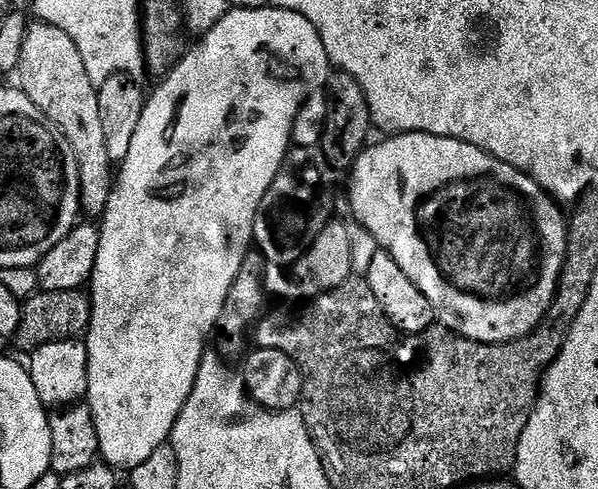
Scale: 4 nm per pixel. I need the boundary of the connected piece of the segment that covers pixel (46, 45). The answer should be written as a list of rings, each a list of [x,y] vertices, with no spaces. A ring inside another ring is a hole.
[[[31,22],[16,71],[18,75],[22,74],[20,90],[57,125],[76,153],[80,173],[81,214],[94,221],[101,220],[102,214],[108,209],[110,194],[114,191],[116,164],[108,157],[108,144],[104,141],[98,87],[92,77],[88,77],[88,69],[84,69],[84,57],[80,57],[76,41],[72,41],[64,29],[56,29],[56,25]]]

